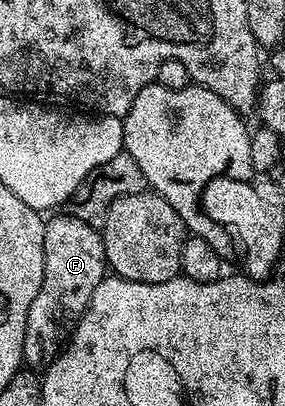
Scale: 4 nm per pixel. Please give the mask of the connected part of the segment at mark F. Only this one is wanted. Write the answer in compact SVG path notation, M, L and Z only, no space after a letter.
M62 213L54 219L45 219L43 229L43 285L31 301L27 325L23 333L24 366L44 369L60 356L70 342L81 316L89 307L91 297L100 283L107 278L105 240L96 227L79 221L74 215Z

